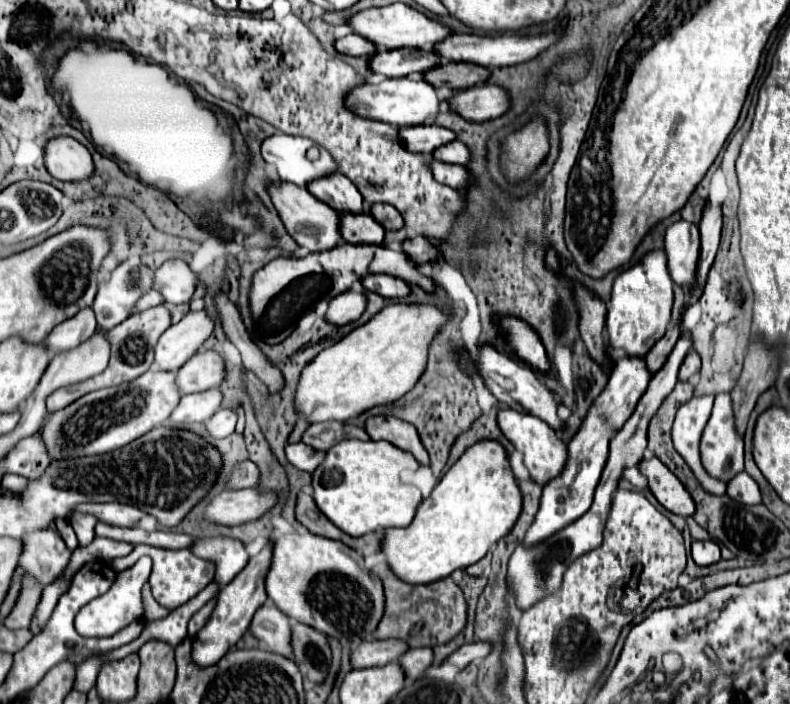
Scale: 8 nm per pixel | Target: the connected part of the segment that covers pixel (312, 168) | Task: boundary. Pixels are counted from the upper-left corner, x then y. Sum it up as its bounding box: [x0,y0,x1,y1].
[262,134,338,188]

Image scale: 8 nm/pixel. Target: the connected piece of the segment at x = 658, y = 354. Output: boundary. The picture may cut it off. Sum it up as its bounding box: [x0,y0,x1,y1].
[644,326,680,374]

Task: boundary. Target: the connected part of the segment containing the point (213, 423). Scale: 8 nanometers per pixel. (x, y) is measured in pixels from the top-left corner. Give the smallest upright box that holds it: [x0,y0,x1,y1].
[206,410,236,440]

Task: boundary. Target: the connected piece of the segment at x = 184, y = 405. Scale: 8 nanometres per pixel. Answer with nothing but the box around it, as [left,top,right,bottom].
[170,388,222,428]

